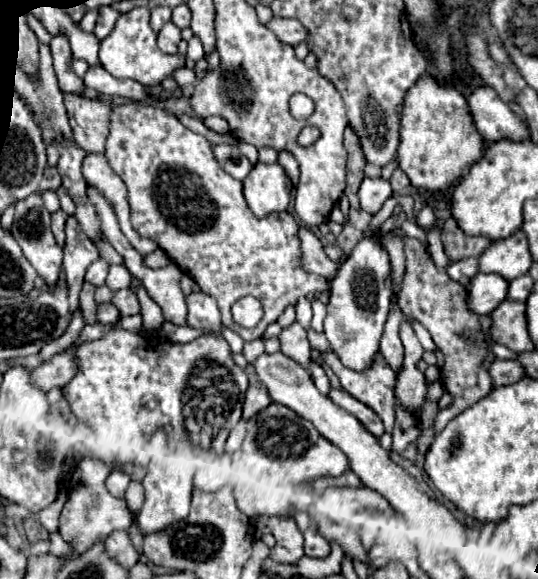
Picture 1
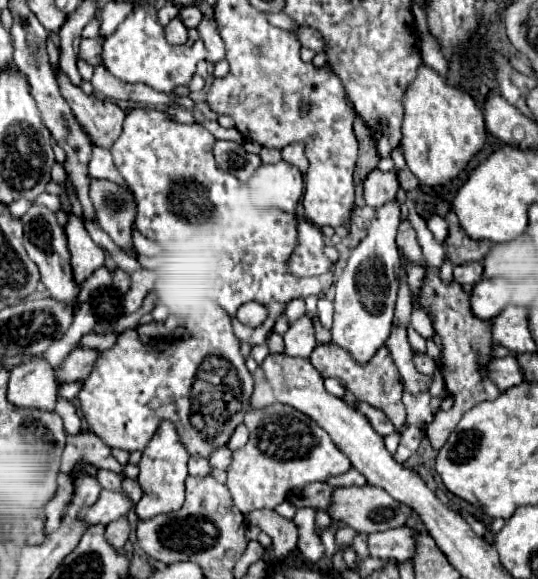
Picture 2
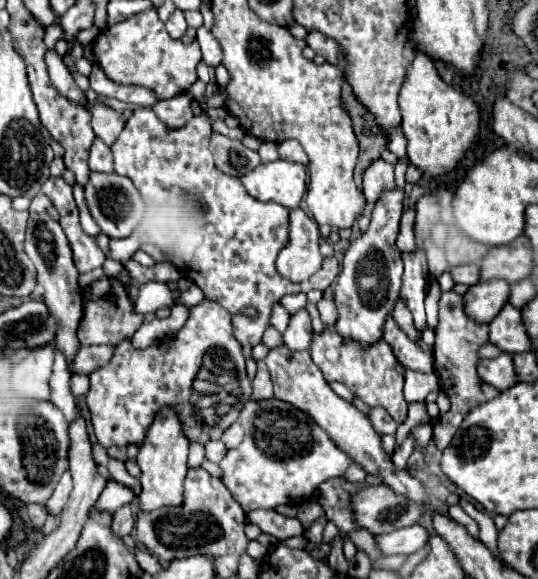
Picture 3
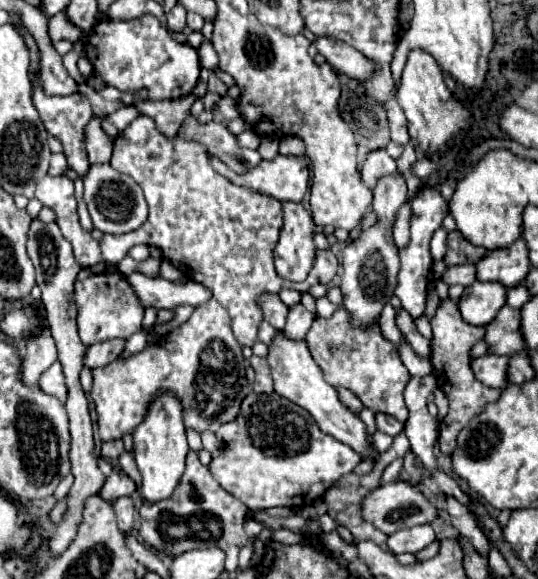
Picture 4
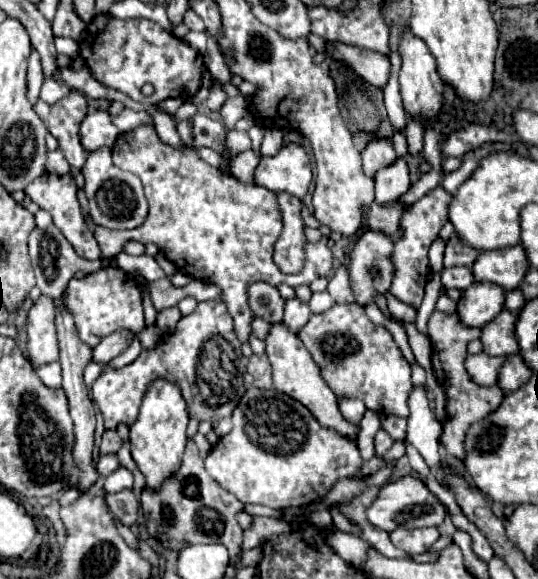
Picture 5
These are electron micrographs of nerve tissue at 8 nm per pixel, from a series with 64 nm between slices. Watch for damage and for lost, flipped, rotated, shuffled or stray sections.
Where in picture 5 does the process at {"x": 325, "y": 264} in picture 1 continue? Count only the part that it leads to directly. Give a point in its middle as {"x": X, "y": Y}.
{"x": 290, "y": 254}

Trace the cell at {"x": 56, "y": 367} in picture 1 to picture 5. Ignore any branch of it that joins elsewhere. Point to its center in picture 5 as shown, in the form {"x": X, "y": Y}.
{"x": 107, "y": 351}

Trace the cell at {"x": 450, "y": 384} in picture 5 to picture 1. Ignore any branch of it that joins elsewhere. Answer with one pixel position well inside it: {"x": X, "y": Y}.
{"x": 426, "y": 293}

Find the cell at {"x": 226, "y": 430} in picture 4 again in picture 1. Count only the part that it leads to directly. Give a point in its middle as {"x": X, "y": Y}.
{"x": 235, "y": 438}

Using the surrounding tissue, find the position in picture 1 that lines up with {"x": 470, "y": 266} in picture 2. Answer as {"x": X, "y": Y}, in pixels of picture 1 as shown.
{"x": 463, "y": 264}

